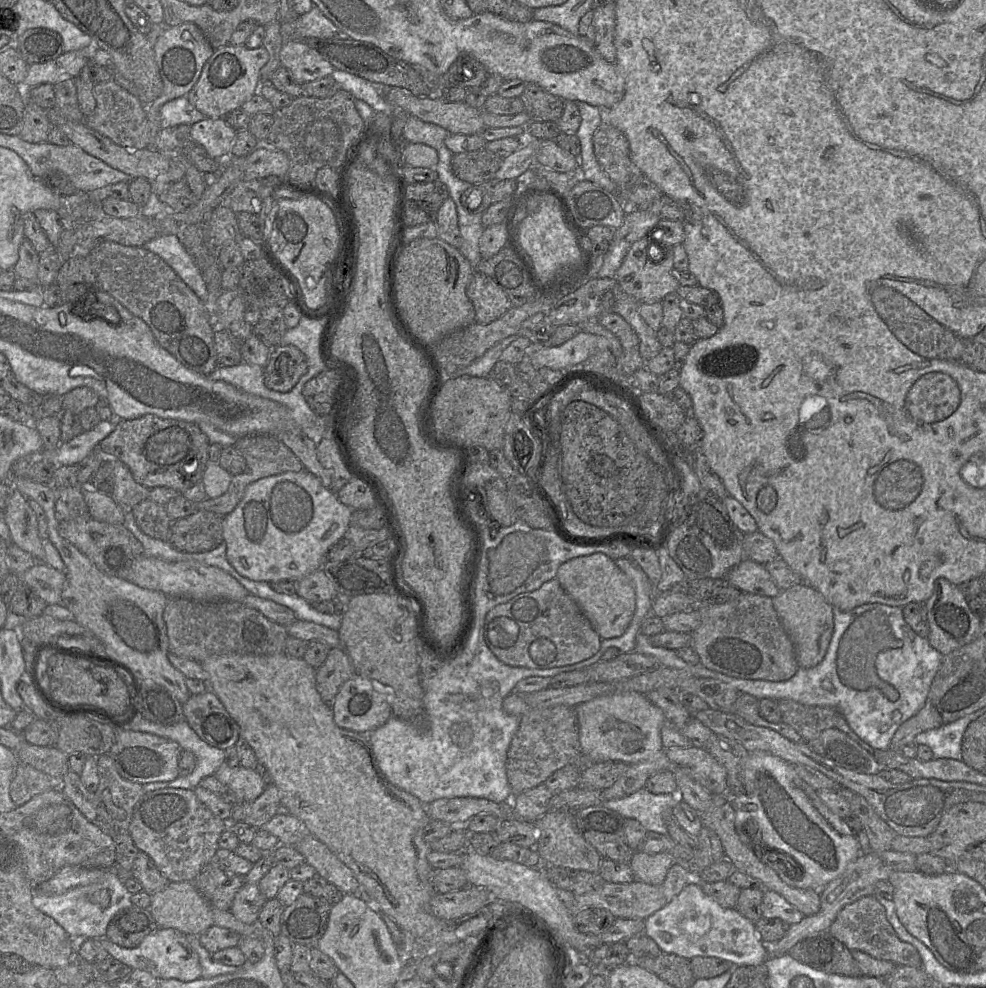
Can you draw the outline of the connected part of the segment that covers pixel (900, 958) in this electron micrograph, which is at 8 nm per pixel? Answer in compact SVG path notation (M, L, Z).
M864 896L843 907L828 929L828 932L850 951L859 950L877 959L893 962L897 966L921 967L918 950L901 940L886 916L884 906L875 896Z

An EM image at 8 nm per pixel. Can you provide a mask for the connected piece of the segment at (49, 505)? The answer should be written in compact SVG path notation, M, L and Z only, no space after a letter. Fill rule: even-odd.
M13 477L9 483L27 499L34 499L42 506L47 517L48 539L56 547L65 564L66 580L62 588L62 603L74 614L77 623L91 631L103 643L104 654L101 655L117 664L130 667L140 682L141 680L152 680L161 685L184 704L192 695L186 686L186 677L170 663L167 657L169 638L163 613L169 597L160 591L142 588L125 578L102 572L76 546L62 537L58 531L59 520L55 511L54 486L34 482L27 477Z

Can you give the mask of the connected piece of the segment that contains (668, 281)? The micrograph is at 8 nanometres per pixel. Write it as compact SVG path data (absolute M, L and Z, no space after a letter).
M648 236L633 243L614 277L624 292L639 304L662 302L667 295L676 293L680 286L680 283L672 274L674 264L671 247L660 245L662 247L661 259L652 261L648 256L648 248L653 243Z

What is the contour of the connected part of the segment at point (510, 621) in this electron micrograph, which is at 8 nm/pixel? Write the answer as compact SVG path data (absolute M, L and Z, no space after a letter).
M555 577L534 591L521 593L493 607L485 617L484 640L506 665L550 669L592 657L598 652L602 639Z

